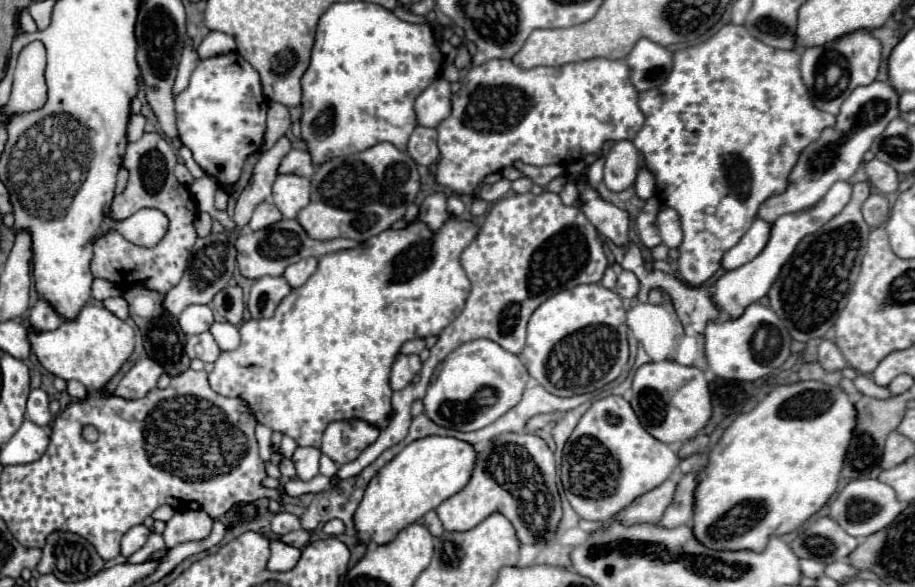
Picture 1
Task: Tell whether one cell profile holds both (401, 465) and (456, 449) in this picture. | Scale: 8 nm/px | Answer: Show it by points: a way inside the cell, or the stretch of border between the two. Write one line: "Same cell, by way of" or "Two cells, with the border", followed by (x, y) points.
Same cell, by way of (408, 458), (426, 450)

